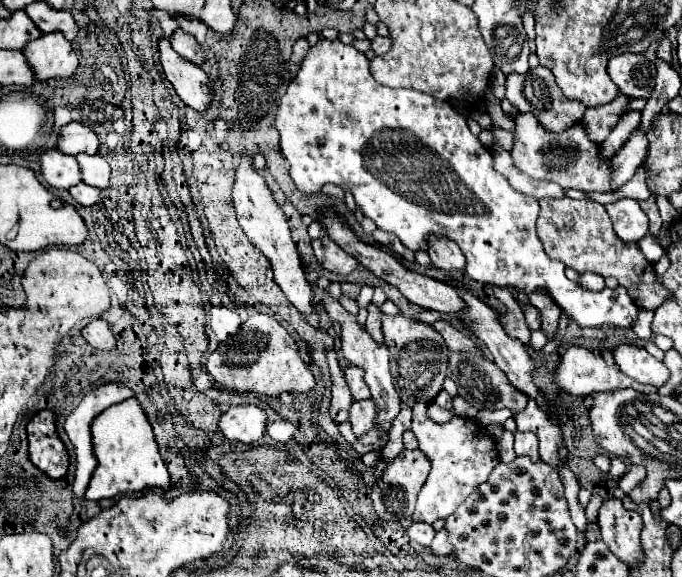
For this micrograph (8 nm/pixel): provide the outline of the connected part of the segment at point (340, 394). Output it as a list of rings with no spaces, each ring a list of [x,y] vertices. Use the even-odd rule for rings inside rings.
[[[328,353],[328,365],[332,371],[332,403],[330,403],[330,415],[336,423],[344,423],[348,421],[348,413],[350,413],[350,405],[352,405],[352,397],[350,397],[350,387],[346,385],[346,377],[342,367],[338,365],[336,353]]]

